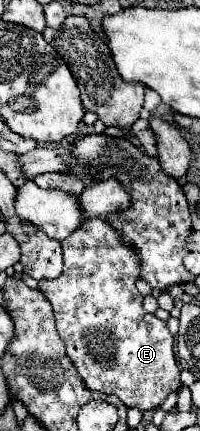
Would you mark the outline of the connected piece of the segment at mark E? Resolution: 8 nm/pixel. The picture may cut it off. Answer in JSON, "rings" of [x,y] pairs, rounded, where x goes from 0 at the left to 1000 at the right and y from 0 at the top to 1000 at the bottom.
{"rings":[[[430,508],[430,513],[390,527],[390,536],[370,536],[350,550],[330,550],[330,559],[310,559],[310,582],[320,582],[320,633],[310,633],[310,643],[260,647],[260,652],[200,652],[200,671],[210,671],[210,680],[230,684],[230,694],[260,703],[290,773],[300,773],[300,782],[320,787],[340,828],[350,828],[350,838],[370,842],[370,852],[390,856],[390,865],[400,865],[420,893],[430,893],[440,903],[460,903],[460,907],[570,912],[570,916],[590,916],[600,930],[610,930],[620,940],[640,940],[640,944],[690,944],[690,949],[710,949],[710,954],[790,944],[800,935],[820,933],[840,916],[895,905],[900,896],[910,898],[900,882],[905,856],[890,852],[880,833],[870,833],[870,814],[860,814],[860,805],[870,805],[870,782],[860,782],[860,773],[840,768],[830,749],[800,745],[780,731],[730,726],[720,712],[710,712],[710,694],[720,694],[720,689],[710,689],[700,675],[680,671],[680,652],[700,647],[700,601],[690,601],[690,582],[670,582],[670,573],[640,573],[640,568],[610,559],[610,545],[600,545],[550,517],[530,517],[530,513],[510,513],[510,508]]]}

